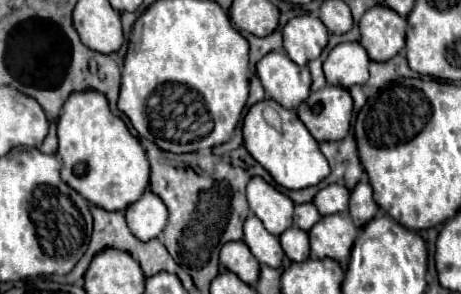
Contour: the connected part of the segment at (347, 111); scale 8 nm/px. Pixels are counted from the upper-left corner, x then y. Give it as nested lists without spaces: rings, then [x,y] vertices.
[[[325,85],[313,91],[297,109],[309,133],[321,141],[341,141],[347,137],[353,115],[353,99],[347,89]]]

